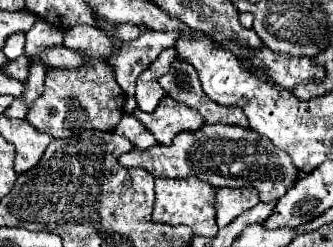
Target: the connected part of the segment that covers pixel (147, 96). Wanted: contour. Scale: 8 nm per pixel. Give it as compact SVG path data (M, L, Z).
M174 47L164 49L160 53L160 57L146 71L140 73L140 77L136 81L136 101L138 101L138 107L142 111L150 113L160 103L164 91L158 85L158 77L162 77L170 69L170 63L174 59L176 59L176 49Z

